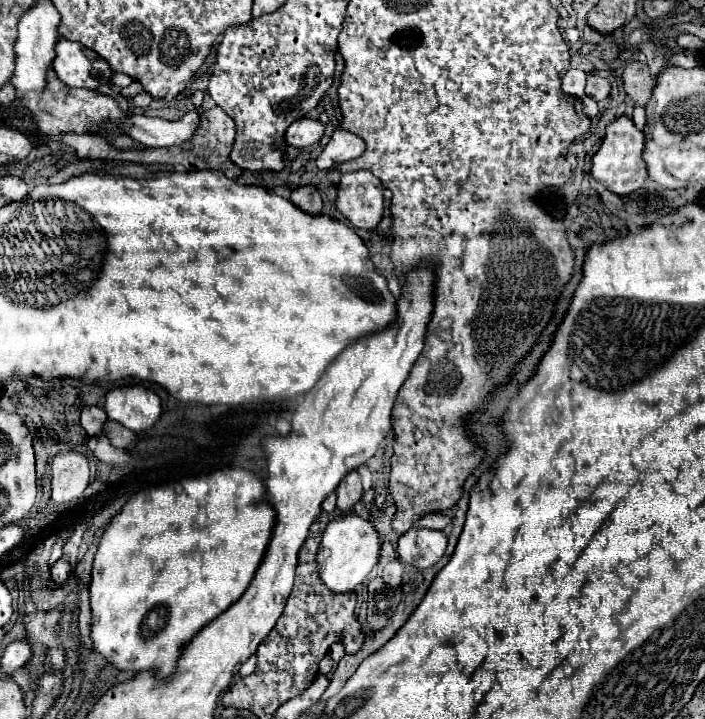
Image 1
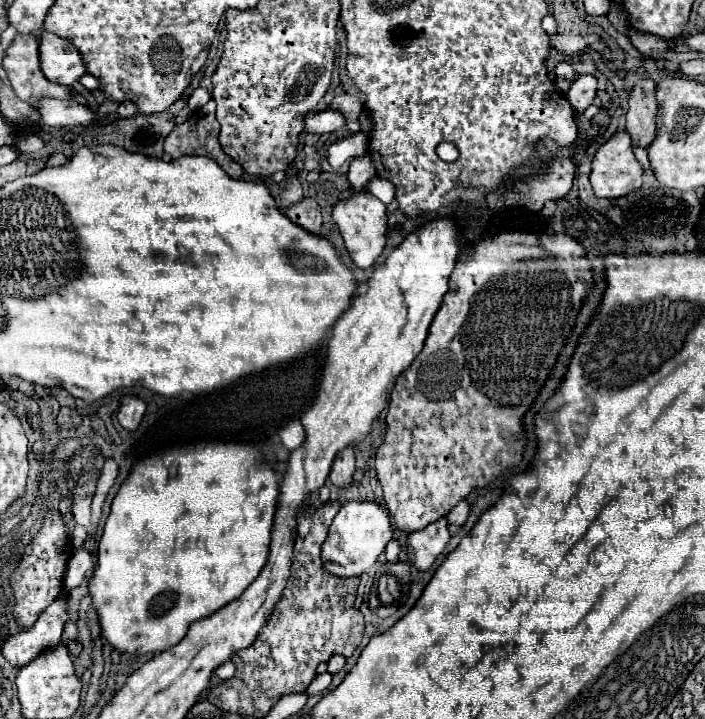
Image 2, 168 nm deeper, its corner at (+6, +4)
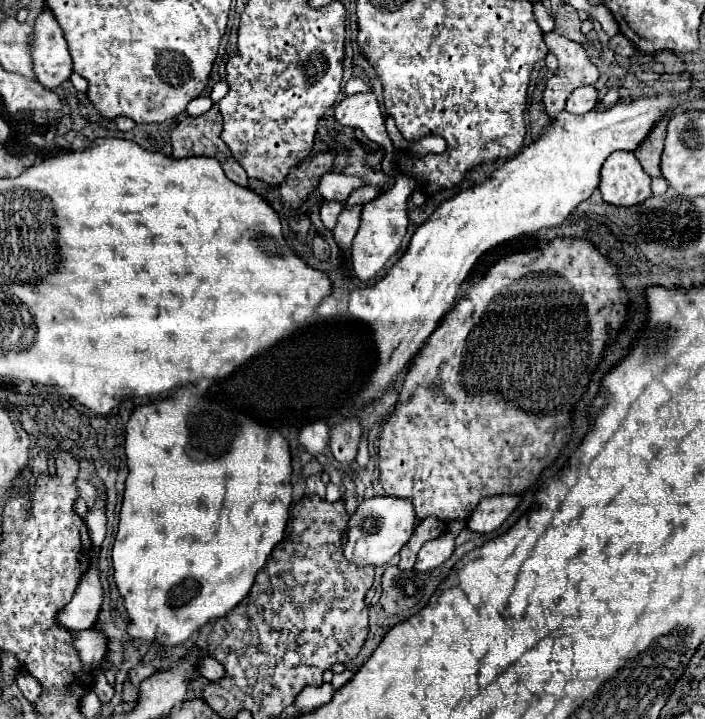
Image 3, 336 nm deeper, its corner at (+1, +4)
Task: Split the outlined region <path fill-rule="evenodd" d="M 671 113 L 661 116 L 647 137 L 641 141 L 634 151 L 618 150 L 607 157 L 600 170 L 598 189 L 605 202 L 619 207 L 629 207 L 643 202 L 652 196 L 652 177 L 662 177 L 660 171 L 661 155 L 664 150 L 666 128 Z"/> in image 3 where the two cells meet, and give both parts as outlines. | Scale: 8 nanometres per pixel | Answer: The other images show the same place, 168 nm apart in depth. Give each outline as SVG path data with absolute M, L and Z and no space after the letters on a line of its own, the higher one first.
M670 112L661 116L659 121L650 129L650 132L647 133L647 137L634 150L635 157L637 157L637 160L639 160L643 170L649 177L662 177L660 161L670 117Z
M618 150L603 163L598 189L611 205L634 206L652 196L652 177L645 173L634 151Z

